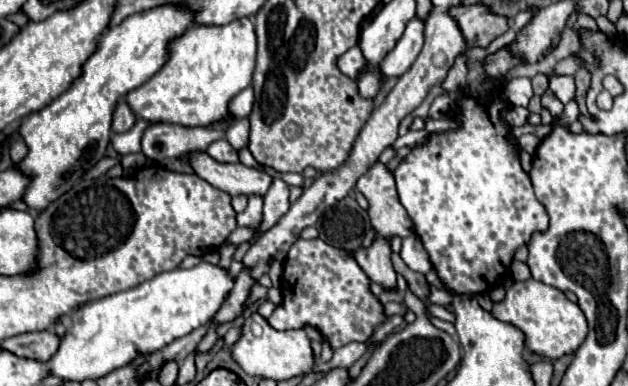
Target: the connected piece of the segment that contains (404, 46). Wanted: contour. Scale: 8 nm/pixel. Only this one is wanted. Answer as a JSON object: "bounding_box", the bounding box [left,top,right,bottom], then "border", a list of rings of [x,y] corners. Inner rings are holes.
{"bounding_box":[380,17,424,77],"border":[[[414,17],[408,21],[404,35],[396,41],[396,47],[388,51],[384,57],[384,63],[380,63],[380,69],[388,77],[400,77],[408,71],[408,67],[414,63],[416,55],[420,53],[424,45],[424,21],[420,17]]]}

